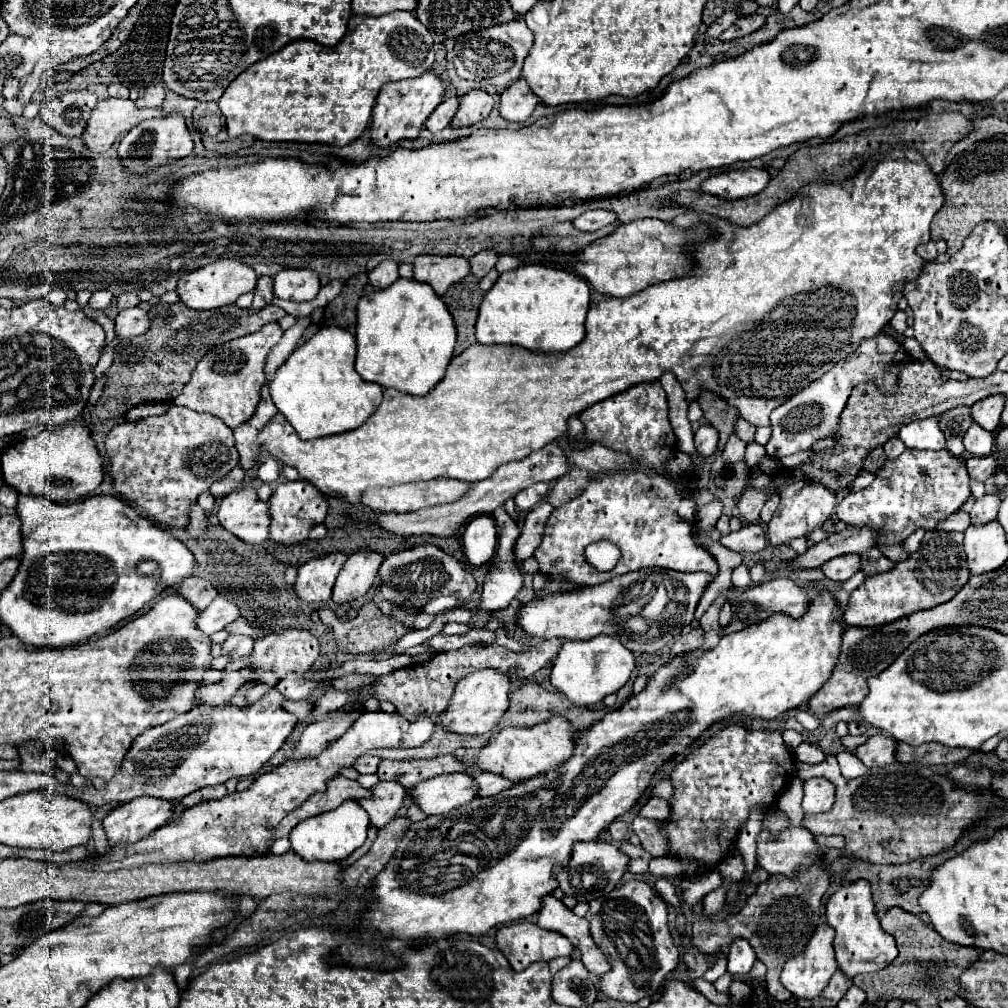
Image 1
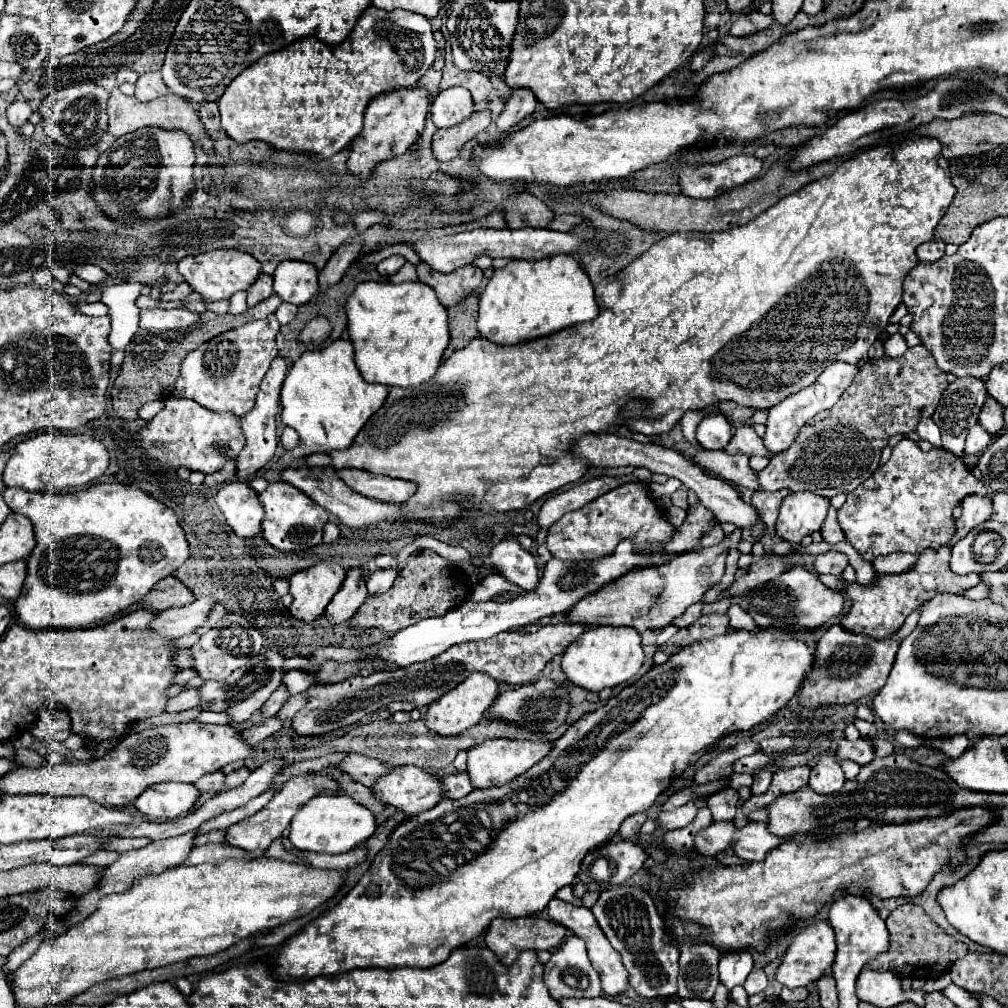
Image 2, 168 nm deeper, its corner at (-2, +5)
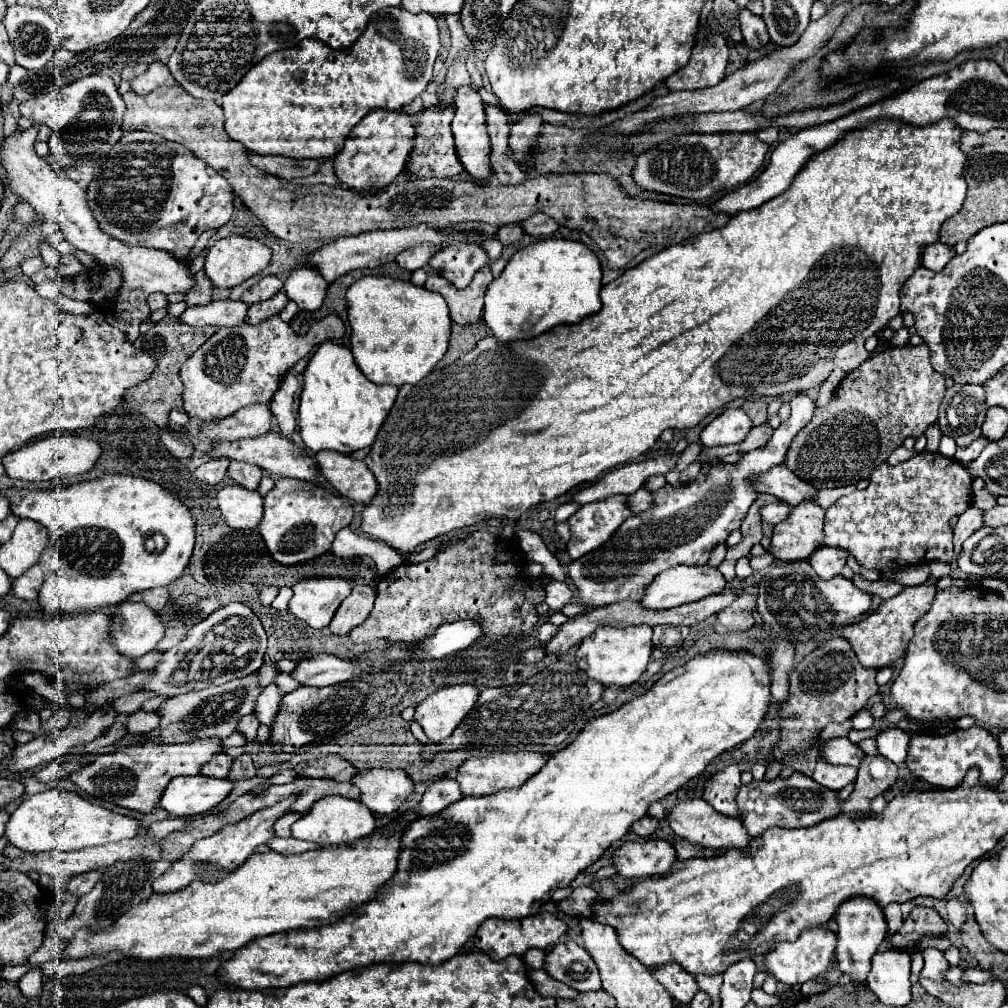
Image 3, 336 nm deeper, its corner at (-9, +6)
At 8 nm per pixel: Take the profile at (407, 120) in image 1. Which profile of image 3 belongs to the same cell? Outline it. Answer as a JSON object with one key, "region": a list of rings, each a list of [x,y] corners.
{"region":[[[384,108],[372,110],[364,120],[356,124],[356,128],[346,138],[344,150],[334,158],[334,172],[338,180],[356,192],[390,186],[394,178],[404,172],[406,160],[414,148],[414,136],[416,126],[412,122],[412,114]]]}

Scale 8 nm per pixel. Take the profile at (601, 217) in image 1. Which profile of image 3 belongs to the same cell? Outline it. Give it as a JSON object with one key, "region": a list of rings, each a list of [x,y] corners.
{"region":[[[534,214],[532,218],[524,220],[522,226],[524,226],[524,232],[534,238],[548,238],[560,228],[560,224],[546,214]]]}

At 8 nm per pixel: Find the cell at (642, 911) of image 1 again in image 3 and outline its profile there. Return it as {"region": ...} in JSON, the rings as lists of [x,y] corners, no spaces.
{"region":[[[666,964],[652,968],[652,976],[666,988],[666,992],[674,1000],[682,1004],[688,1004],[688,1000],[692,1000],[692,996],[698,992],[694,976],[690,976],[680,964]]]}

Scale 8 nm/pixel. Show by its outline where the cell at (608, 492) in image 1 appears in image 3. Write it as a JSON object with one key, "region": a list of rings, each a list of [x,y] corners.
{"region":[[[614,494],[606,500],[578,508],[568,518],[570,526],[570,540],[566,544],[568,556],[576,560],[596,550],[632,516],[636,516],[636,512],[630,510],[626,494]]]}

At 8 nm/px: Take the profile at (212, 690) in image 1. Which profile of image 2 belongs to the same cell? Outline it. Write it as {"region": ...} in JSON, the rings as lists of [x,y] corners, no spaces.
{"region":[[[197,689],[181,691],[177,697],[167,701],[167,711],[165,713],[179,713],[179,711],[185,711],[185,709],[193,709],[197,703],[199,703]]]}

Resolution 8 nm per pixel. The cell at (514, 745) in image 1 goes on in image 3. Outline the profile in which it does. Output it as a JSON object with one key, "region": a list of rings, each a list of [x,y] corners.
{"region":[[[490,752],[486,756],[470,756],[460,768],[458,768],[458,784],[464,792],[464,796],[482,796],[482,794],[494,794],[504,788],[518,788],[522,786],[530,776],[534,776],[544,764],[548,756],[540,752]]]}

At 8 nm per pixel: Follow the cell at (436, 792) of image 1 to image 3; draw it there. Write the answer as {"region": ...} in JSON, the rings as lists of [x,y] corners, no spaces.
{"region":[[[370,768],[354,776],[364,802],[374,814],[394,814],[414,792],[414,782],[404,770]]]}

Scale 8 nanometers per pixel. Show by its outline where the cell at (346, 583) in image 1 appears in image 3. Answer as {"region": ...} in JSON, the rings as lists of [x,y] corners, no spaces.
{"region":[[[356,584],[352,594],[340,604],[340,608],[334,614],[334,620],[330,622],[328,628],[340,636],[348,634],[354,626],[362,624],[368,618],[374,598],[376,598],[376,590],[372,586]]]}

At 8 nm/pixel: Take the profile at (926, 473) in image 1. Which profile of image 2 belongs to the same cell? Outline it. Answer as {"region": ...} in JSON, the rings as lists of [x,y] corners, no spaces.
{"region":[[[903,439],[893,447],[891,459],[877,467],[877,471],[847,495],[847,501],[837,511],[837,521],[843,529],[845,541],[867,561],[891,553],[923,553],[925,549],[943,547],[955,533],[951,511],[967,495],[987,495],[987,487],[973,477],[961,457],[945,449],[931,449],[923,453],[915,441]]]}

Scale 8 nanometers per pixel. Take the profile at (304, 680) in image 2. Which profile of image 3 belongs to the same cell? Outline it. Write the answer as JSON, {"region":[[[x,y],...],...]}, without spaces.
{"region":[[[268,684],[268,686],[262,690],[262,696],[258,696],[256,708],[254,708],[260,724],[272,724],[272,722],[274,722],[276,714],[280,712],[282,698],[284,698],[284,694],[280,692],[278,684]]]}

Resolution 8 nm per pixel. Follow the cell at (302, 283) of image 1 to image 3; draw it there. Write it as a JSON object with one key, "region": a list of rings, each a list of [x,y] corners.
{"region":[[[314,266],[294,268],[284,282],[284,292],[298,304],[300,310],[318,310],[324,302],[326,290],[328,282]]]}

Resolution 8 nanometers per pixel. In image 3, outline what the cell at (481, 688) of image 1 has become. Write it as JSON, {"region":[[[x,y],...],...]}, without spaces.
{"region":[[[474,684],[446,686],[416,706],[414,720],[424,728],[430,742],[442,742],[476,706],[480,690]]]}

